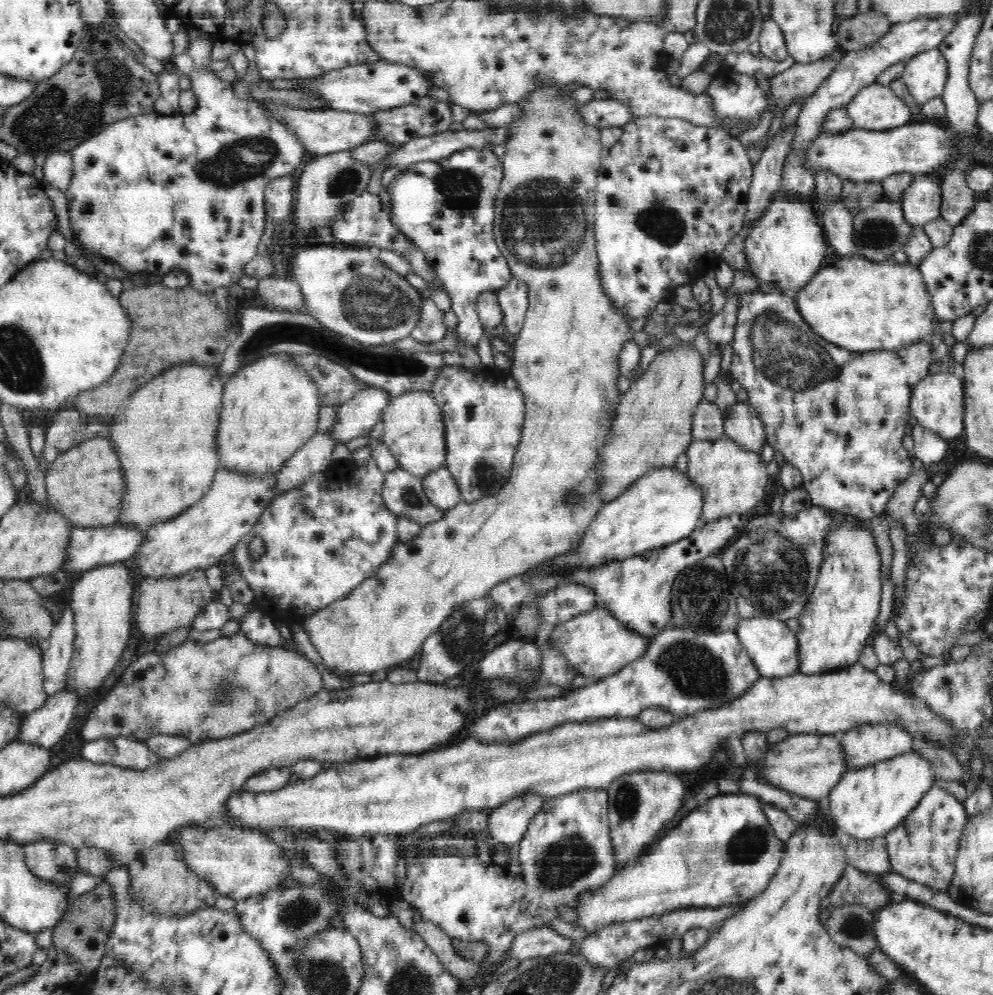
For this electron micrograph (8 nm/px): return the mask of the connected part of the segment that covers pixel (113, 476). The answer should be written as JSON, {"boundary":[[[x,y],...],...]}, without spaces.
{"boundary":[[[93,436],[75,444],[48,464],[44,473],[49,504],[68,524],[84,529],[116,524],[124,482],[120,482],[120,461],[110,439]]]}

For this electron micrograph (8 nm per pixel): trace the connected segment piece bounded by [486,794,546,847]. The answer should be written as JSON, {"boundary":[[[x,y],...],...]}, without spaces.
{"boundary":[[[522,796],[516,800],[506,802],[504,806],[489,813],[486,827],[492,838],[496,838],[500,845],[516,844],[527,831],[530,821],[541,809],[544,801],[538,796]]]}

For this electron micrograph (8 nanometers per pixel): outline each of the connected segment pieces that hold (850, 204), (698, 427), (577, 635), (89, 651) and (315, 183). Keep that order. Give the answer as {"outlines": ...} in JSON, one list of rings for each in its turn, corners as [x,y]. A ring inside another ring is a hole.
{"outlines":[[[[844,180],[840,200],[853,215],[856,215],[868,206],[886,200],[886,196],[881,182]]],[[[700,402],[693,414],[693,440],[713,441],[725,433],[724,413],[716,403]]],[[[598,606],[590,613],[578,614],[572,620],[557,625],[546,645],[550,645],[576,674],[582,674],[592,682],[611,677],[629,662],[641,658],[650,640],[638,637],[636,632],[629,632],[628,629],[621,627],[608,610]]],[[[126,562],[104,566],[78,578],[68,603],[74,613],[75,644],[62,690],[72,690],[76,696],[86,696],[104,684],[102,680],[106,680],[114,670],[128,644],[135,595],[135,583]]],[[[352,150],[332,153],[328,157],[314,157],[300,174],[296,190],[296,224],[298,230],[312,230],[316,226],[328,226],[330,220],[346,212],[347,204],[358,195],[366,192],[367,184],[372,178],[370,165],[359,162]]]]}

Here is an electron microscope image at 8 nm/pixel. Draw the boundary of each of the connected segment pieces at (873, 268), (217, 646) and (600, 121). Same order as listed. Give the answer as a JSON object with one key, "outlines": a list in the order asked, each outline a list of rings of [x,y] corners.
{"outlines":[[[[842,257],[835,263],[824,267],[812,282],[795,298],[796,306],[802,318],[822,338],[832,344],[854,352],[870,352],[873,350],[896,350],[905,344],[916,345],[925,342],[934,334],[934,324],[938,315],[932,307],[932,299],[928,293],[923,274],[910,263],[894,261],[874,262],[860,257]]],[[[242,632],[212,642],[187,639],[168,654],[146,652],[130,664],[118,682],[100,698],[82,726],[85,741],[126,737],[146,742],[159,734],[186,737],[191,744],[231,737],[270,722],[300,701],[310,700],[324,690],[321,670],[297,651],[254,643]]],[[[592,99],[579,108],[583,120],[597,130],[624,127],[632,118],[630,110],[616,100],[593,101]]]]}

